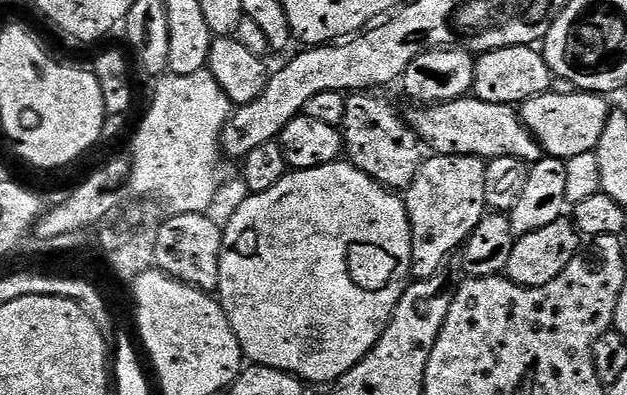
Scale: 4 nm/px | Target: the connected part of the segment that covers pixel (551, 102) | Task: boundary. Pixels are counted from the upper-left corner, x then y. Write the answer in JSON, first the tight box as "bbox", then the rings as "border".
{"bbox":[518,91,610,159],"border":[[[549,91],[531,97],[519,106],[518,114],[525,128],[529,130],[549,158],[569,159],[591,153],[600,136],[605,136],[610,105],[599,93]]]}

